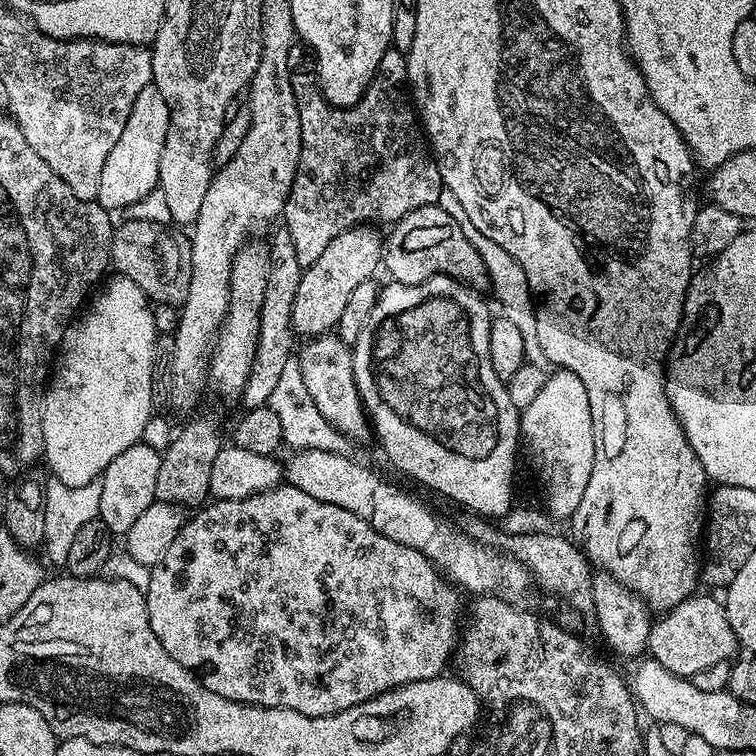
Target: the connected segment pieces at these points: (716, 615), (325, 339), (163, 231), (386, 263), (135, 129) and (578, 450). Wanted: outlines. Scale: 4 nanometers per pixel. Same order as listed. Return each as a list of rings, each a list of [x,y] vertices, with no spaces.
[[[693,594],[681,604],[667,609],[659,621],[653,623],[648,632],[648,647],[651,659],[656,660],[666,670],[679,676],[691,677],[698,670],[706,670],[723,660],[731,661],[737,655],[736,635],[724,612],[723,603],[712,596]]]
[[[336,334],[317,336],[305,344],[308,345],[301,352],[299,349],[298,359],[302,380],[306,382],[306,390],[310,390],[310,398],[314,398],[314,406],[322,410],[322,418],[326,418],[330,426],[337,428],[349,440],[359,442],[366,439],[370,436],[370,421],[354,382],[351,347]]]
[[[125,219],[121,223],[115,225],[112,234],[111,267],[137,284],[147,294],[149,301],[183,306],[190,294],[192,274],[189,233],[158,222]]]
[[[439,204],[422,206],[391,225],[392,233],[384,240],[383,271],[388,271],[397,284],[426,282],[431,276],[449,276],[476,290],[490,280],[490,274],[482,262],[482,254],[462,234],[458,222],[446,214]]]
[[[147,84],[139,92],[138,98],[134,98],[130,118],[126,118],[126,127],[102,166],[102,182],[98,182],[96,200],[103,208],[125,210],[136,202],[142,202],[158,188],[158,162],[162,162],[162,146],[166,146],[166,130],[169,126],[170,110],[166,106],[166,98],[162,98],[155,84]]]
[[[563,370],[553,373],[545,379],[534,402],[520,412],[520,434],[544,487],[543,507],[557,521],[567,521],[578,502],[582,502],[582,490],[586,490],[590,470],[594,470],[594,426],[590,418],[590,398],[586,398],[582,378]]]

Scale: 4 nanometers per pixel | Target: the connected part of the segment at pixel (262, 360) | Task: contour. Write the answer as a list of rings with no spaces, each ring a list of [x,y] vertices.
[[[280,226],[273,234],[272,240],[268,244],[268,257],[270,258],[270,274],[266,282],[266,294],[262,298],[262,314],[258,322],[258,346],[254,354],[254,366],[250,368],[250,378],[244,387],[244,395],[242,404],[245,409],[265,407],[270,398],[270,394],[274,391],[285,368],[286,362],[294,359],[294,348],[292,352],[292,340],[294,341],[294,333],[292,331],[292,315],[294,314],[294,294],[298,294],[298,282],[300,281],[300,273],[302,271],[298,262],[298,254],[294,251],[294,238],[290,236],[287,228]]]

